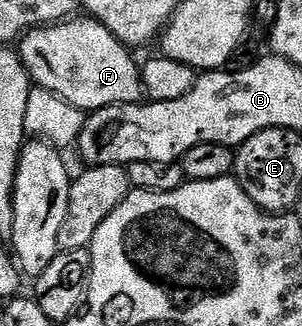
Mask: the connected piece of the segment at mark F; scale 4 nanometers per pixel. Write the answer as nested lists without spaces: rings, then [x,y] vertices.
[[[74,16],[63,22],[42,24],[30,29],[20,39],[19,53],[34,86],[55,92],[55,96],[67,100],[67,104],[75,104],[75,108],[80,110],[92,112],[108,106],[131,106],[142,101],[139,62],[129,55],[132,54],[130,47],[124,46],[103,23],[95,18]]]

